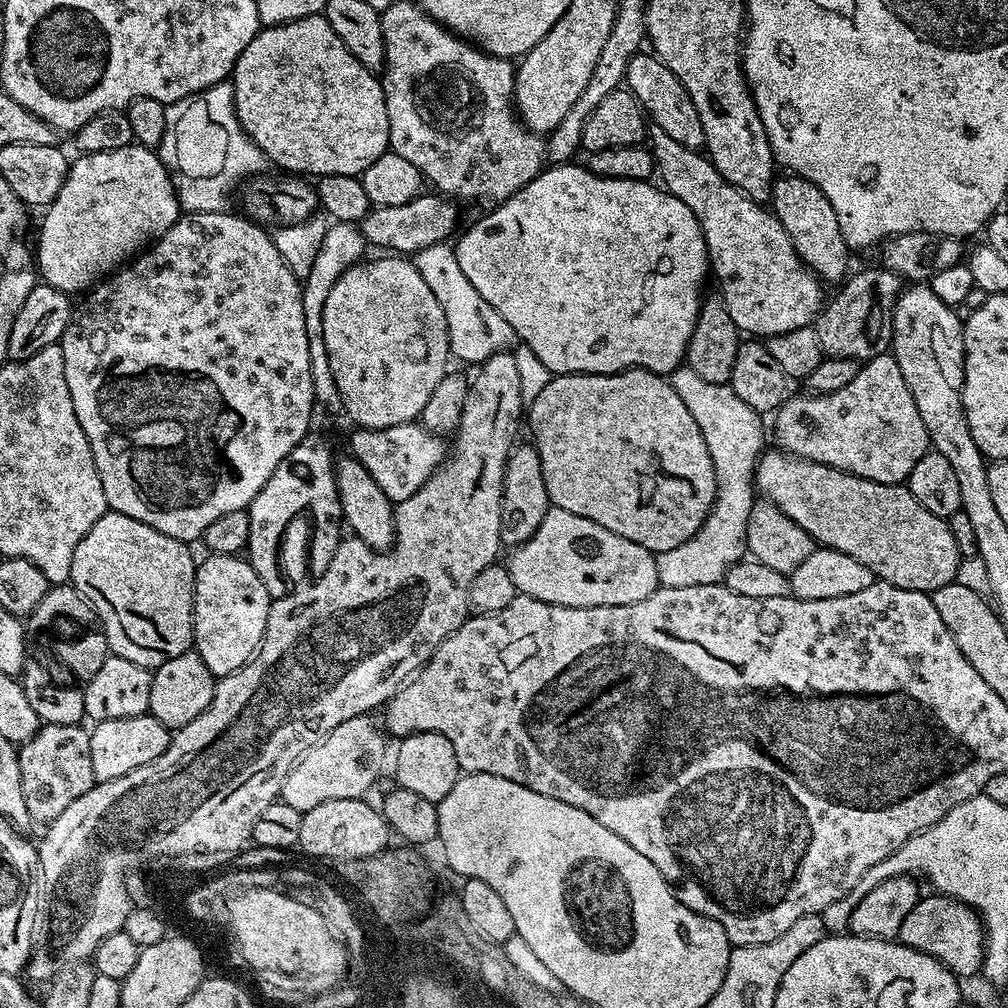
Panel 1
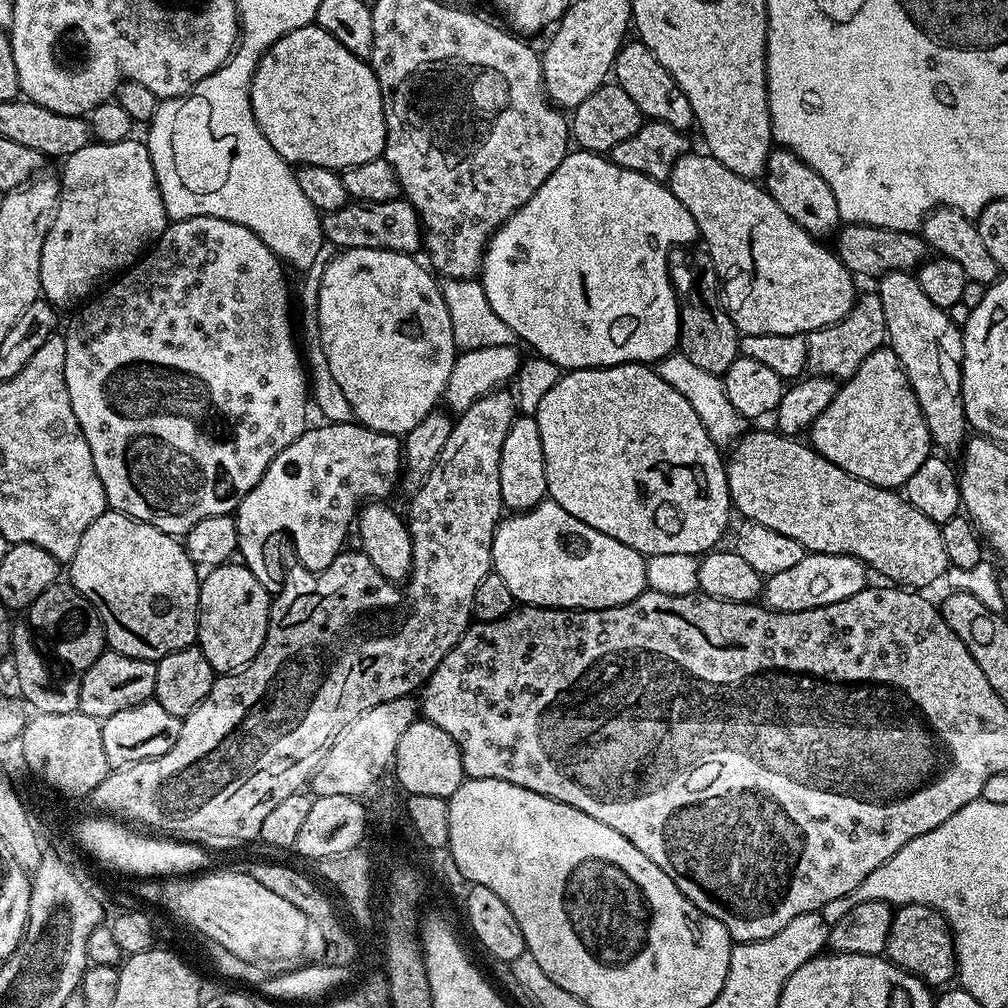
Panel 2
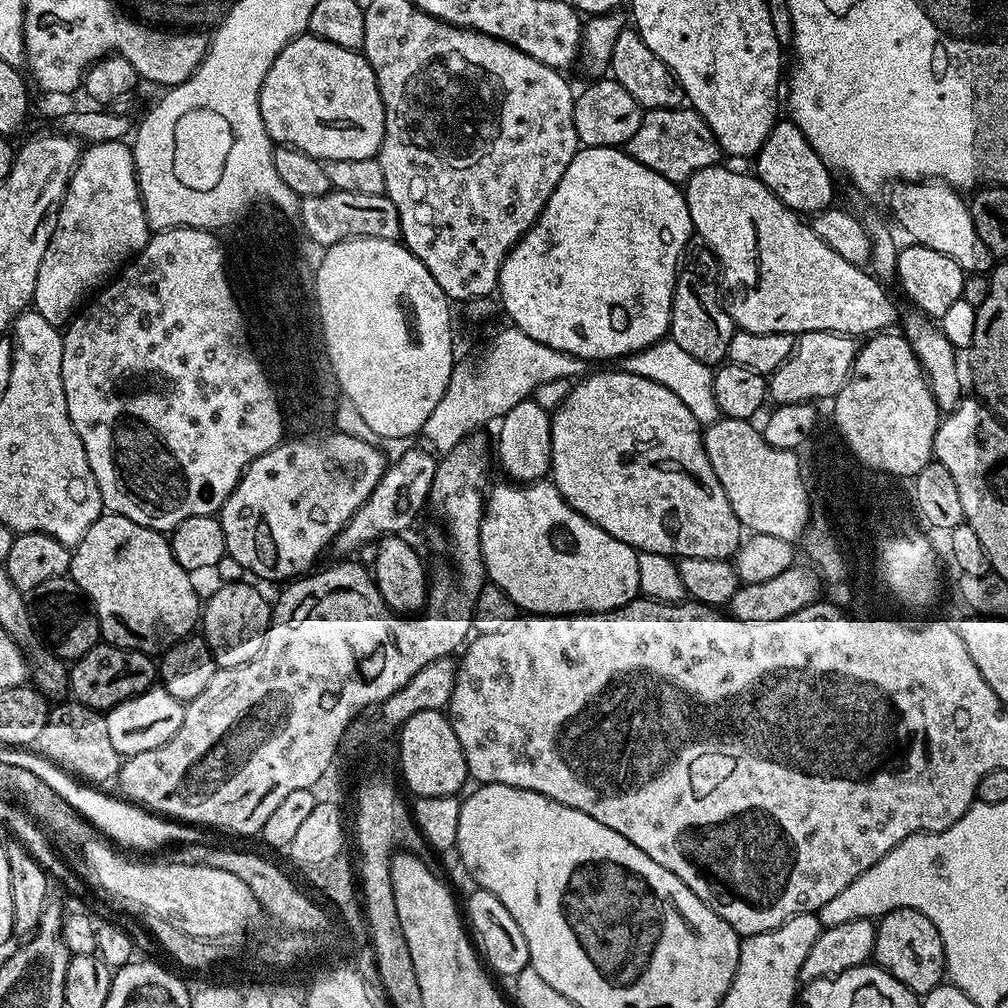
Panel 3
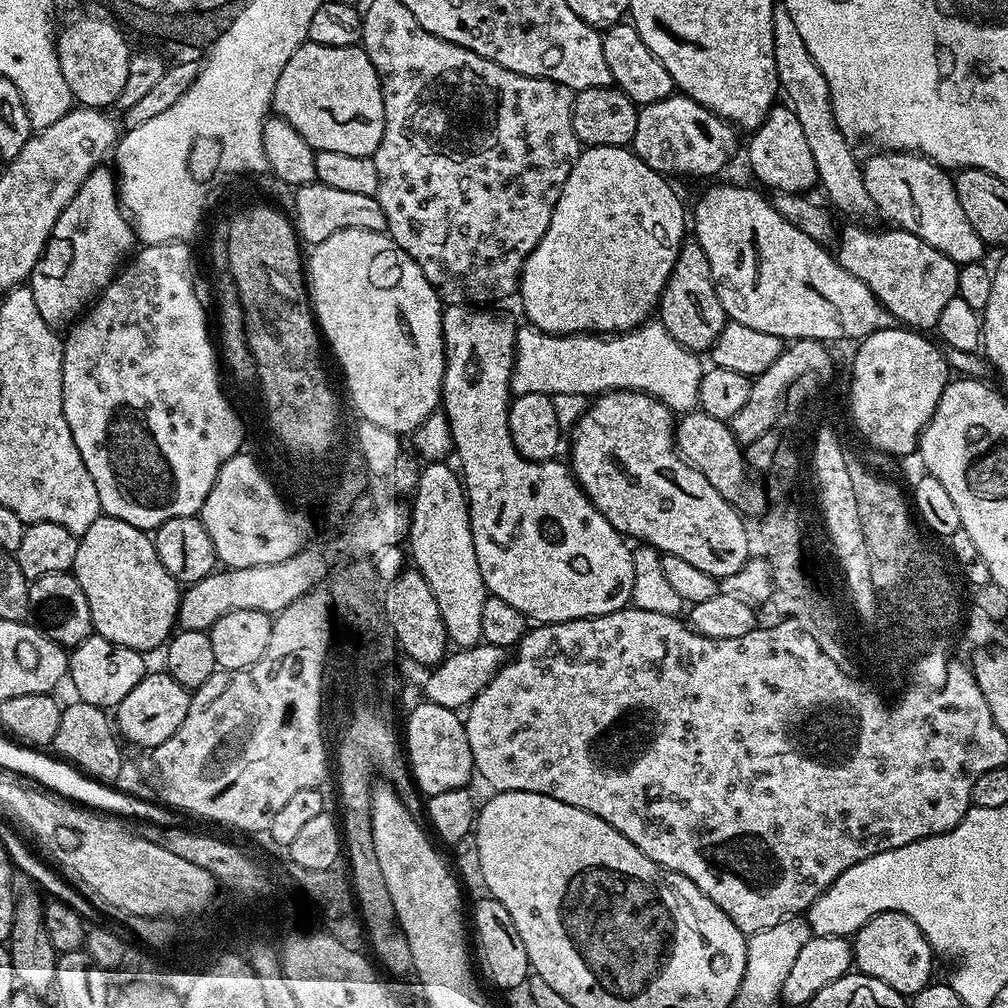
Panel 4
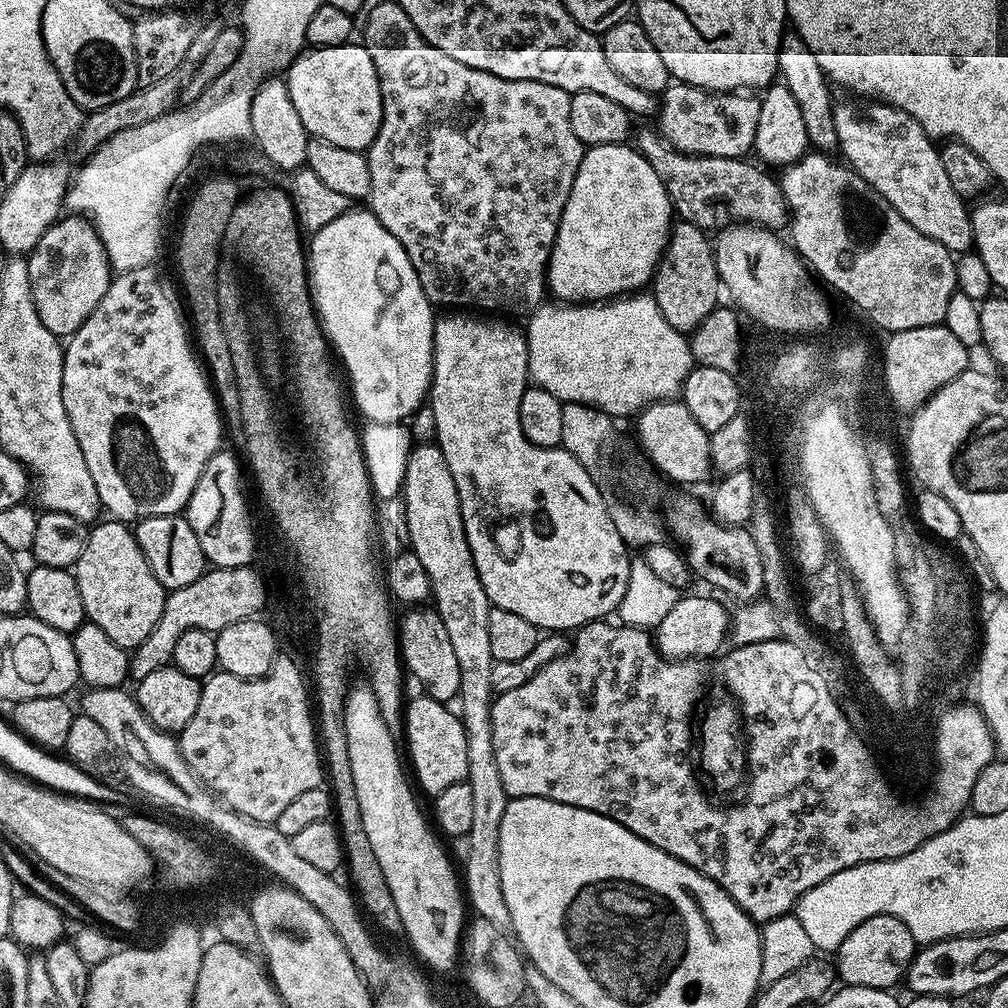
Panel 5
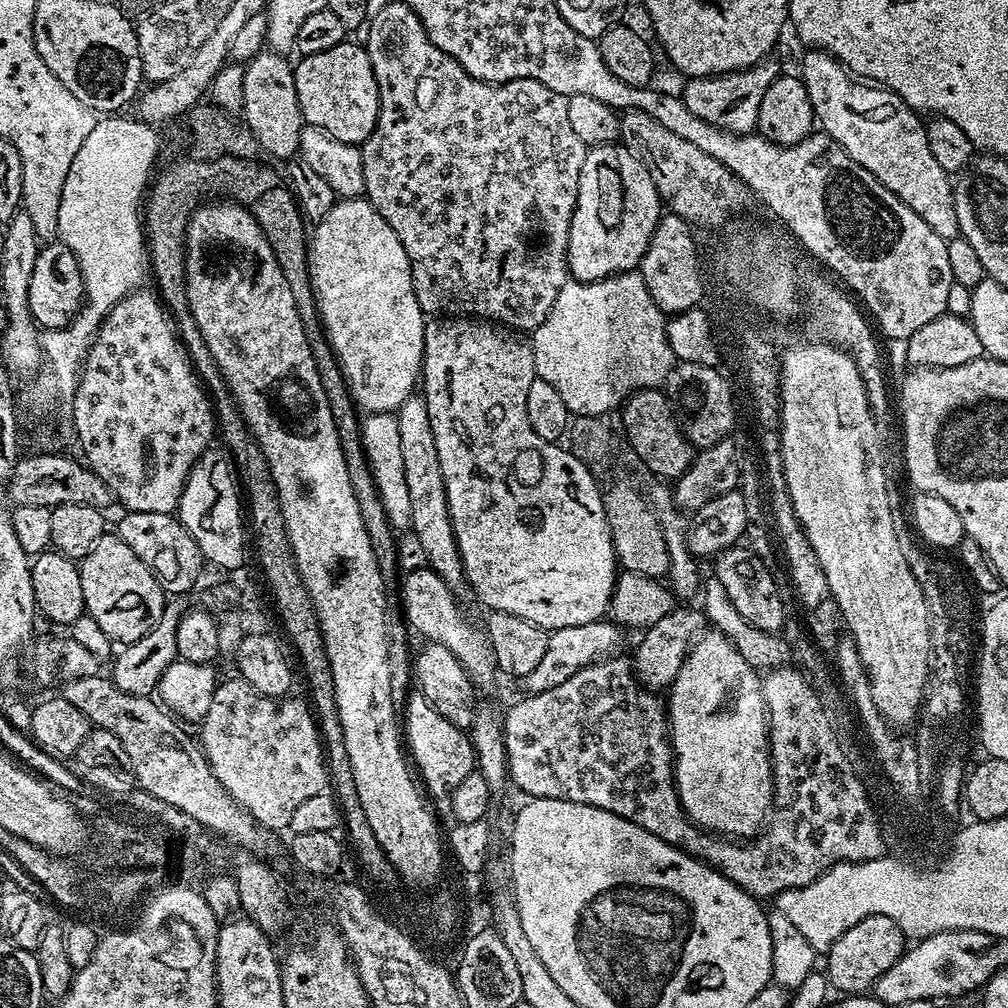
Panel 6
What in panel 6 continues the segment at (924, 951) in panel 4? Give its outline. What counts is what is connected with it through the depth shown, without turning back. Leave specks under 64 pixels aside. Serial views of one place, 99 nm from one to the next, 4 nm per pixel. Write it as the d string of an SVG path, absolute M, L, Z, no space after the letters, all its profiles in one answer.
M867 916L862 918L862 922L858 922L857 925L846 930L826 953L826 959L828 959L826 975L829 985L835 991L837 988L840 994L867 993L878 982L878 978L882 978L882 974L886 974L886 970L890 970L890 966L894 966L894 962L898 962L898 958L905 951L906 937L902 930L898 928L897 922L885 916Z

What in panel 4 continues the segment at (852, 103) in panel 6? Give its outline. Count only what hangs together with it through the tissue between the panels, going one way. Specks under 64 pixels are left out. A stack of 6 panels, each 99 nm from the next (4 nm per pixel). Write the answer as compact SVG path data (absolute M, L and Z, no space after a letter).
M891 150L877 153L868 161L864 160L862 167L865 186L879 215L884 215L889 225L914 234L914 238L922 238L926 246L934 246L934 250L946 254L957 266L981 263L985 259L986 245L974 234L974 226L970 226L958 203L955 179L927 156Z

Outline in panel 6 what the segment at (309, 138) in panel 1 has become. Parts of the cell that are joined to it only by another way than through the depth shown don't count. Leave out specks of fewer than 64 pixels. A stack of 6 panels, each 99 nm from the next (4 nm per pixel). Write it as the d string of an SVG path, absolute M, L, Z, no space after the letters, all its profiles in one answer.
M351 42L330 46L322 54L310 54L299 61L296 68L298 102L305 124L313 124L326 134L334 134L338 142L363 145L370 138L378 122L380 99L378 82L370 66L367 47Z

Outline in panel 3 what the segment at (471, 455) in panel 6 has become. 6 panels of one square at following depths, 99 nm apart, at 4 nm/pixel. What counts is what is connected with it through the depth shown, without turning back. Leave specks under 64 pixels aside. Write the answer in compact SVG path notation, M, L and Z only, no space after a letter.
M551 482L503 483L493 483L487 489L484 517L480 523L480 549L487 579L506 590L517 609L542 616L614 612L640 596L638 553L635 548L626 542L618 542L618 538L582 518L582 514L565 502Z

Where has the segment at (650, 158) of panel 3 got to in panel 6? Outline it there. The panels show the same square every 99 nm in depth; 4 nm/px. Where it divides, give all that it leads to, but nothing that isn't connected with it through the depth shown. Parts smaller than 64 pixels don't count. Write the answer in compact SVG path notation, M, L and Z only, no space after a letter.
M773 58L759 60L748 68L737 72L722 72L718 76L693 76L685 79L682 95L690 114L698 114L702 122L720 128L724 132L733 132L739 136L756 132L758 110L762 106L762 94L782 74L782 68Z

